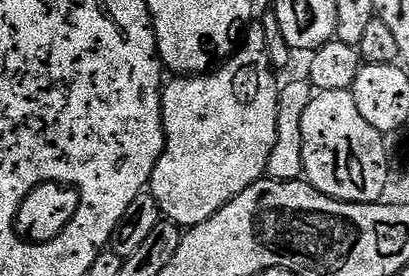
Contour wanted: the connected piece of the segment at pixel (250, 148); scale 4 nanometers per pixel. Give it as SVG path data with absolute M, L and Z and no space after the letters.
M254 22L246 29L246 35L238 51L221 66L215 67L209 74L200 76L179 75L177 78L171 79L174 80L171 84L169 81L163 87L162 125L164 126L164 134L166 135L166 145L156 162L156 166L152 170L152 178L148 185L148 191L158 204L159 213L165 219L171 220L173 224L177 224L183 230L195 228L200 222L208 222L208 218L212 218L212 214L216 214L225 204L232 202L232 198L236 198L244 190L248 190L248 186L252 186L256 181L266 176L268 158L272 154L272 146L276 146L276 114L278 113L280 80L277 80L274 76L277 76L276 69L270 64L270 58L265 50L264 30L261 23Z

